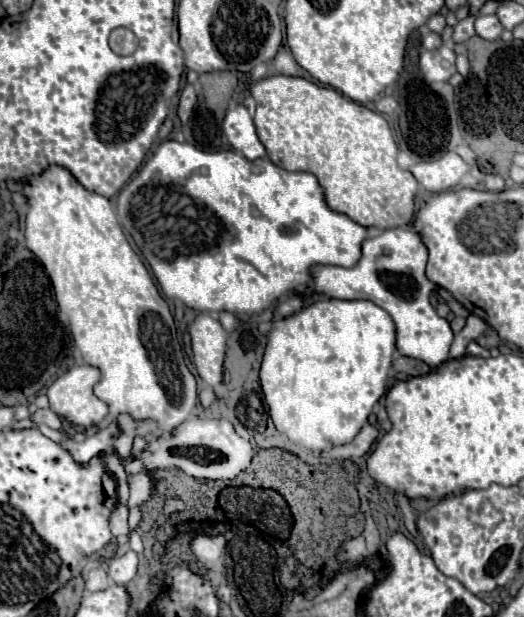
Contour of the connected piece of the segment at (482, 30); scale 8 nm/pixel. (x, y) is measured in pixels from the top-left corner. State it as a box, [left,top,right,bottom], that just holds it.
[476,16,502,40]

